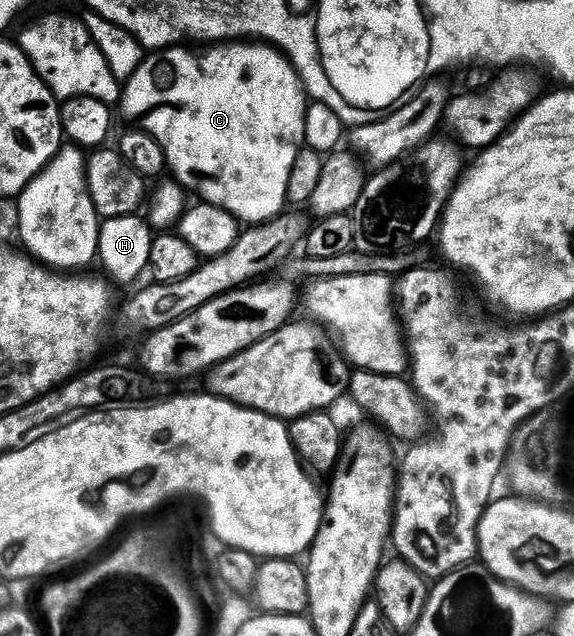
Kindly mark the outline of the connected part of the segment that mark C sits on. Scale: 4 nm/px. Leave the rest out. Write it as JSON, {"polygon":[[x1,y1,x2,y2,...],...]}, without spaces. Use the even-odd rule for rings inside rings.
{"polygon":[[219,42,214,46,207,46,204,52,194,52,194,47,191,46,176,46,174,48,166,49,162,54,151,54,148,55,141,62,141,66,137,66,137,70,129,79,122,85,121,88,121,99,117,105,118,111,123,111,123,116,127,120,132,120,132,125,138,126,142,131,147,132,156,142,161,146,161,150,165,150,165,158,167,159,167,167,170,175,174,179,178,180,184,188,187,189,188,193,194,194,195,192,199,195,198,199,205,204,212,204,217,206,221,210,225,210,229,214,233,214,235,219,242,222,247,226,254,226,256,224,266,224,269,220,274,220,276,216,284,215,285,209,288,207,287,202,287,191,289,190,289,170,293,170,293,162,297,162,297,154,305,146,305,118,307,117,307,110,309,107,309,97,304,89,303,81,300,80,299,76,295,73,295,68,291,65,291,61,279,51,278,48,266,43,266,42]]}

